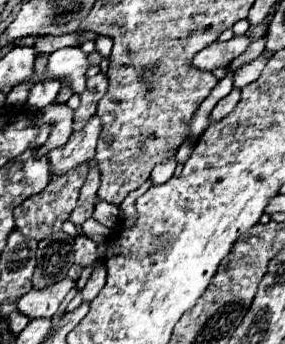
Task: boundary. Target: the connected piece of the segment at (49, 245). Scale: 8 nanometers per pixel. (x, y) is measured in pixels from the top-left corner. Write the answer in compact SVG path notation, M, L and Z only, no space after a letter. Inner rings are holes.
M54 232L38 242L36 250L36 270L32 284L44 288L62 280L68 274L68 268L74 264L74 238L66 232Z

